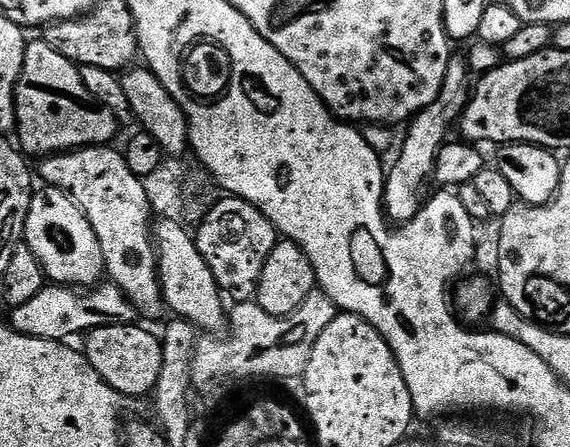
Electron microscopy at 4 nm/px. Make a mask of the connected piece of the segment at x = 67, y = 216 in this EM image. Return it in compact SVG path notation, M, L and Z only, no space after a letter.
M48 186L34 191L33 201L29 207L27 214L27 222L25 223L24 243L35 254L35 258L40 262L41 267L45 270L45 275L54 285L57 286L89 286L98 278L106 275L105 259L101 253L99 246L99 238L95 234L95 230L91 226L91 222L87 222L85 213L79 210L79 206L71 197L60 192L57 188Z

